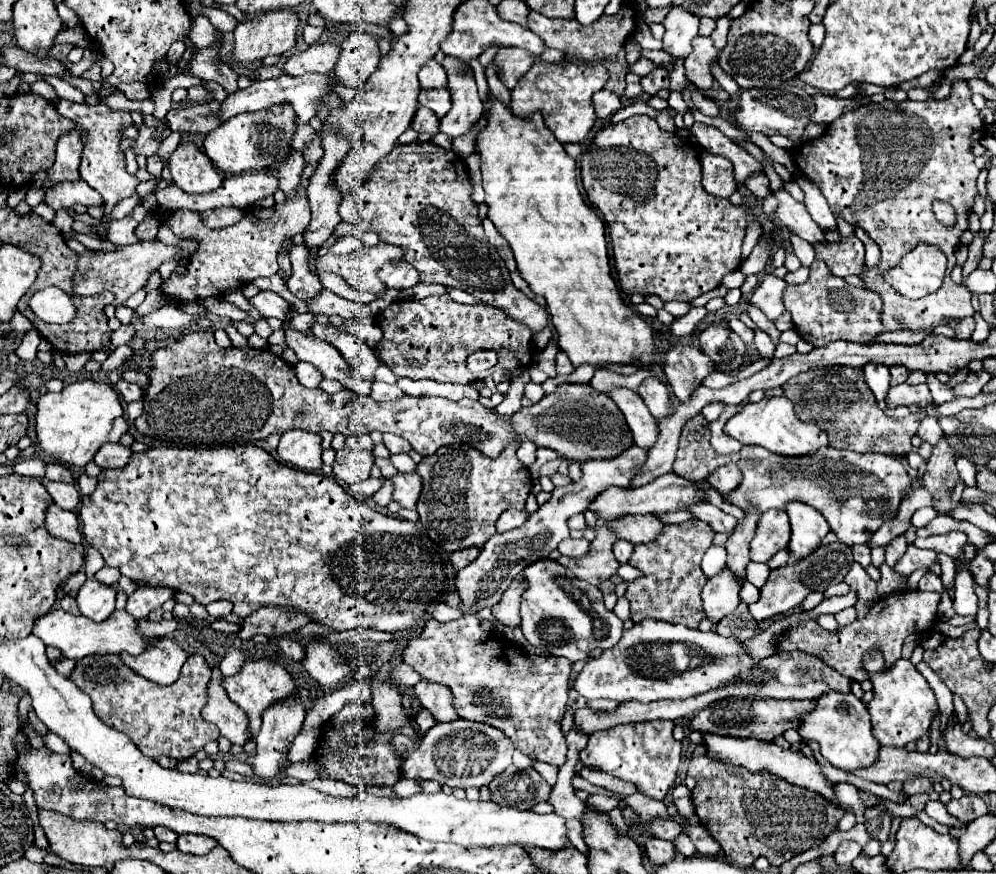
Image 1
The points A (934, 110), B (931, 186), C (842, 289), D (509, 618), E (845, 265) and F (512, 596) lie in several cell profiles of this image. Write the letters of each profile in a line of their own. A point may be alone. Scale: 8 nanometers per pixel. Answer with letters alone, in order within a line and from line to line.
A B
C
D F
E

